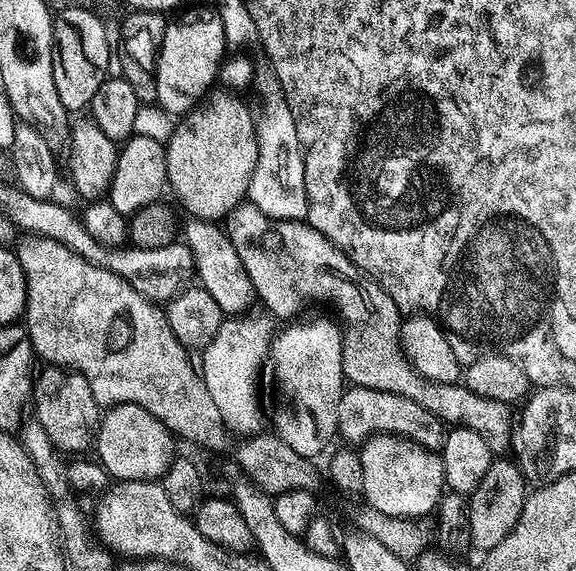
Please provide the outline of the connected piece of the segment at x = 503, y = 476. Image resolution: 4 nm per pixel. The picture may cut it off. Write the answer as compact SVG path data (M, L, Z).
M495 458L492 459L489 470L485 470L485 478L481 478L481 482L477 486L477 490L473 490L469 493L469 503L467 506L467 513L469 514L469 534L471 535L471 548L477 550L480 548L480 553L486 554L493 550L493 546L497 546L501 542L505 542L506 536L509 534L509 530L513 530L513 526L517 526L517 522L521 518L521 510L525 506L527 497L529 495L529 485L527 479L523 477L523 471L519 468L519 465L515 463L514 459L511 458Z

